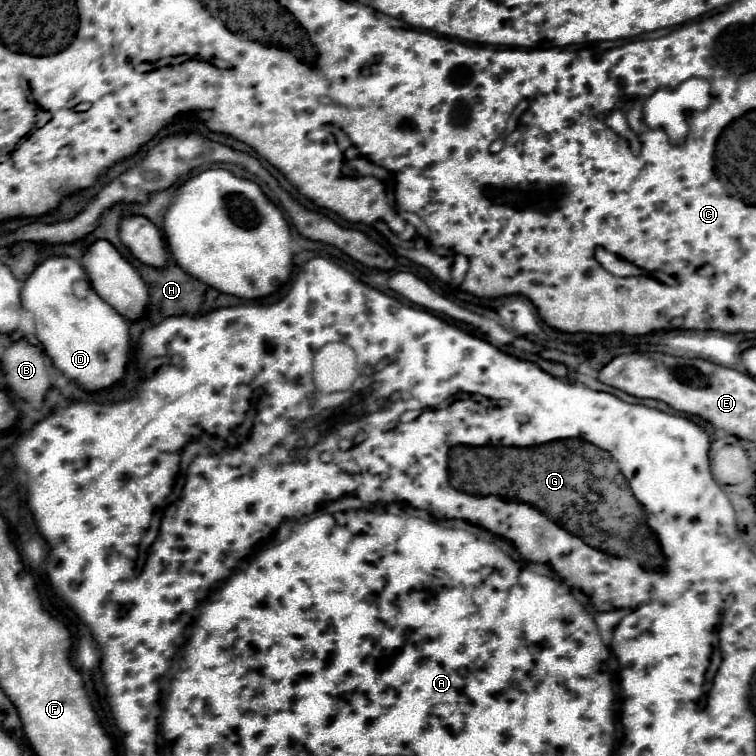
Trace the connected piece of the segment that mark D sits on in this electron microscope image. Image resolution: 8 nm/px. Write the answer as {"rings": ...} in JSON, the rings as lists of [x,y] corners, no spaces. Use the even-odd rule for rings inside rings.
{"rings":[[[50,256],[30,274],[22,288],[22,306],[34,314],[36,338],[52,364],[86,392],[112,388],[126,376],[130,358],[128,322],[92,290],[74,258]]]}

